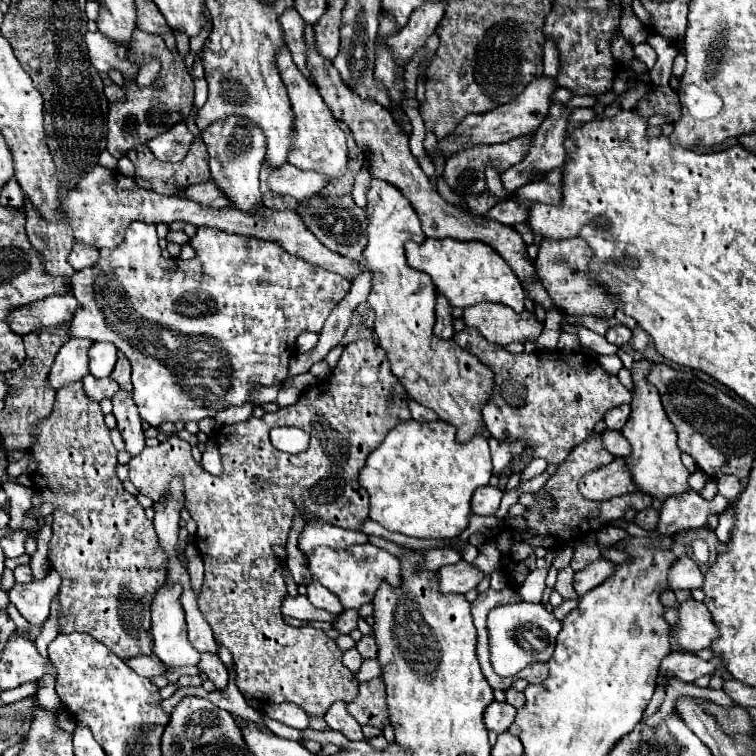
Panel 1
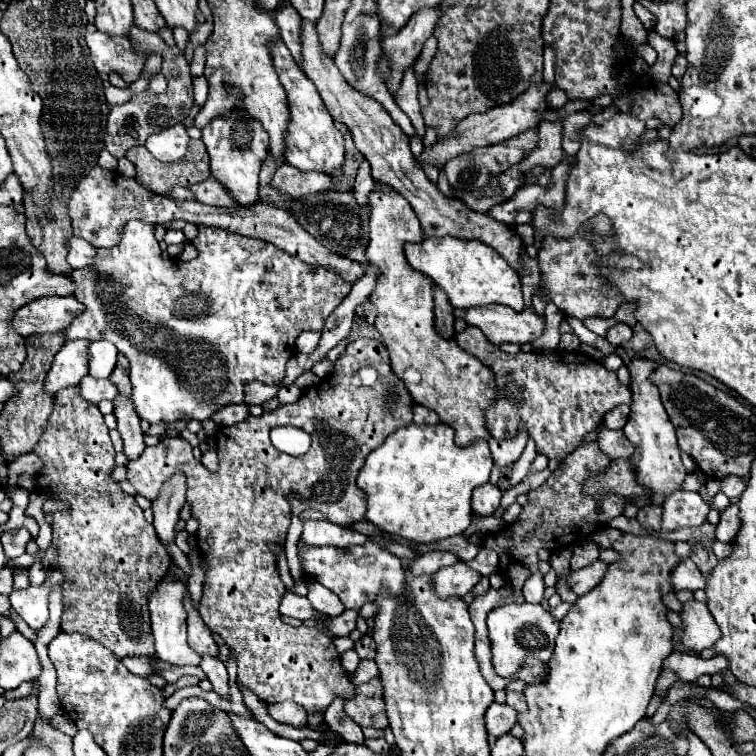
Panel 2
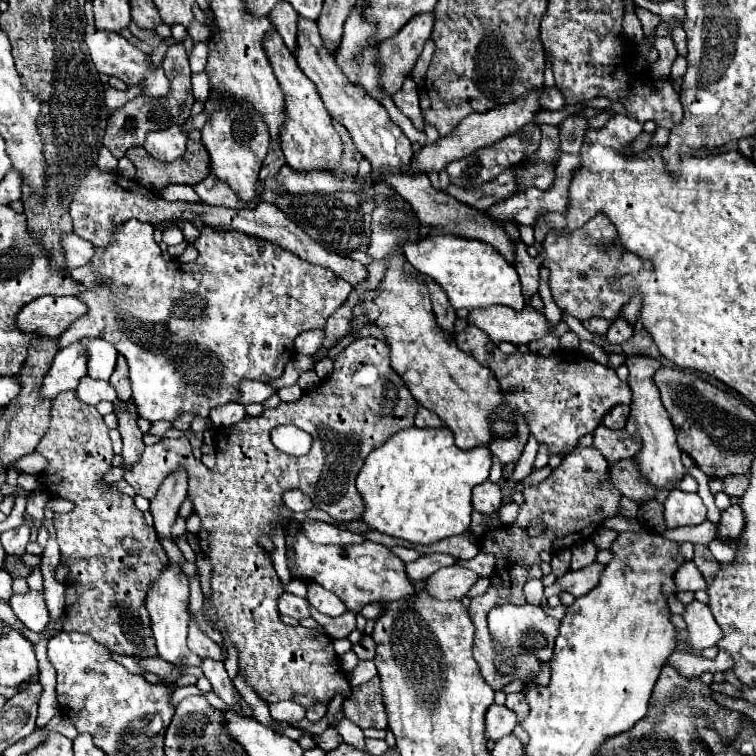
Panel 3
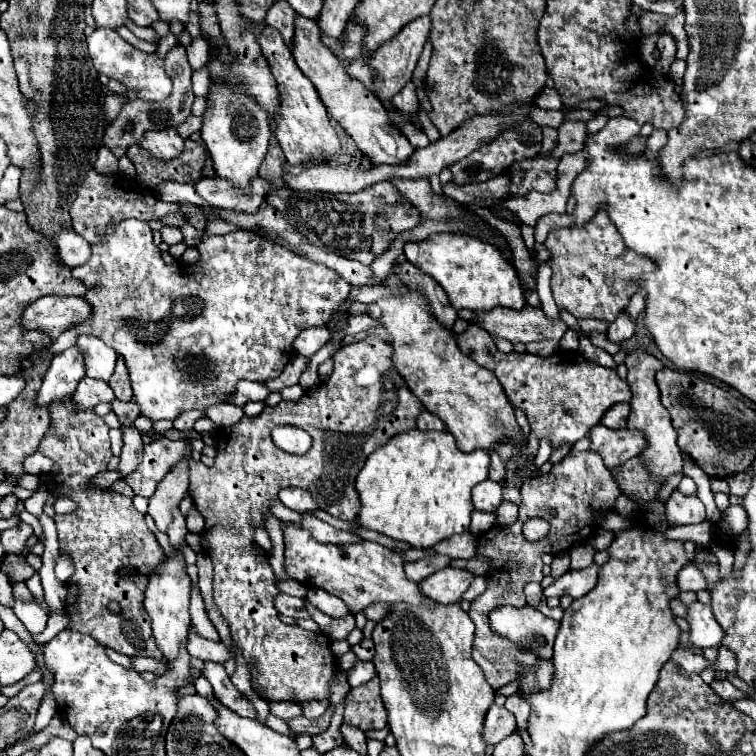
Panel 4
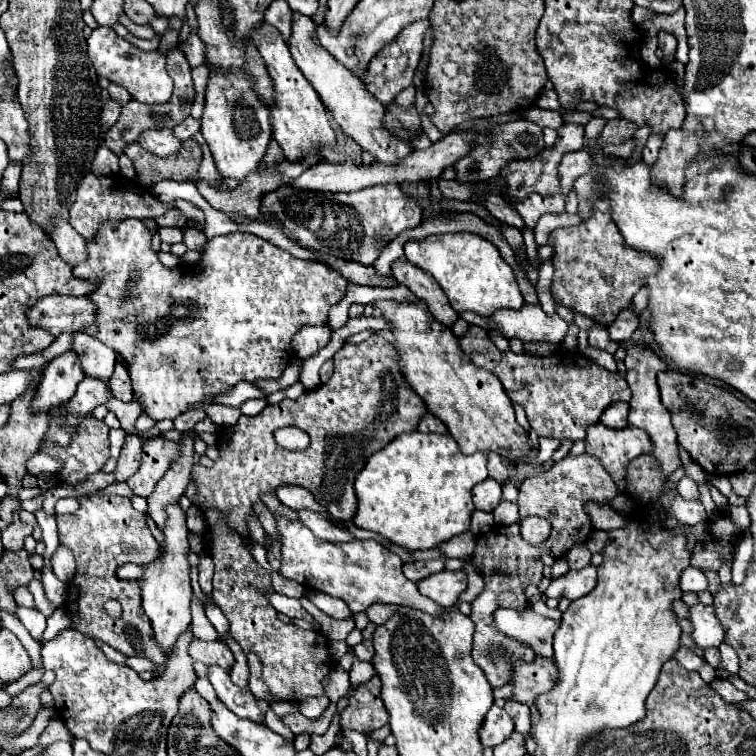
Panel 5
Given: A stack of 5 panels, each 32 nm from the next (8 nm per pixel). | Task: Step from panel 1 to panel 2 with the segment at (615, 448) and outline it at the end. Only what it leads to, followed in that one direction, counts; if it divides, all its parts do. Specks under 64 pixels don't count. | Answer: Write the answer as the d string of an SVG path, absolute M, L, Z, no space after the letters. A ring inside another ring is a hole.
M602 428L598 432L598 444L612 460L616 460L620 456L632 456L632 452L634 452L634 446L628 442L628 438L624 436L622 430Z

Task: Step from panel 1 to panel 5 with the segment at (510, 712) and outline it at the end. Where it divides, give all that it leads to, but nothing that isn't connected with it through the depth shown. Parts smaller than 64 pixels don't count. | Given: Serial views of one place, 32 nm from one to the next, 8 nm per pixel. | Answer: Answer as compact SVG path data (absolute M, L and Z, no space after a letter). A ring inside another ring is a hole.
M494 704L482 722L482 730L480 730L482 744L496 746L496 744L504 742L512 732L514 732L512 716L508 716L508 712L504 708L498 708Z

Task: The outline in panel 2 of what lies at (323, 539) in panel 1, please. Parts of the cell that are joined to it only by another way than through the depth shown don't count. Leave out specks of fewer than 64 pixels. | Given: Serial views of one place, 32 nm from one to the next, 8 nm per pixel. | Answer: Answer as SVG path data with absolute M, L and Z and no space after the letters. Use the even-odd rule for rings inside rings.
M306 520L304 522L304 532L302 532L302 542L306 546L334 546L334 548L348 548L354 544L364 544L368 536L336 526L328 520Z

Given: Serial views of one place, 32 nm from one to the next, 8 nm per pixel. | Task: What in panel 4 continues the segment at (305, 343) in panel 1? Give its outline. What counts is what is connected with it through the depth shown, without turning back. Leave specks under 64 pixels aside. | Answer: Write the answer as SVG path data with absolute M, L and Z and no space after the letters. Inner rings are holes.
M308 328L302 330L296 338L294 338L294 348L298 354L302 356L312 356L316 350L320 350L324 344L328 342L328 330L326 328Z

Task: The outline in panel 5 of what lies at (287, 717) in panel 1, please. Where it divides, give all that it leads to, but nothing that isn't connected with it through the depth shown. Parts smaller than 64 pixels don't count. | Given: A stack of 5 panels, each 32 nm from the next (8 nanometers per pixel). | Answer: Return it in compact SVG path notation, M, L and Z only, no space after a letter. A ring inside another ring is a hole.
M272 702L270 708L272 708L280 718L284 718L286 714L298 712L298 704L290 704L290 702Z

